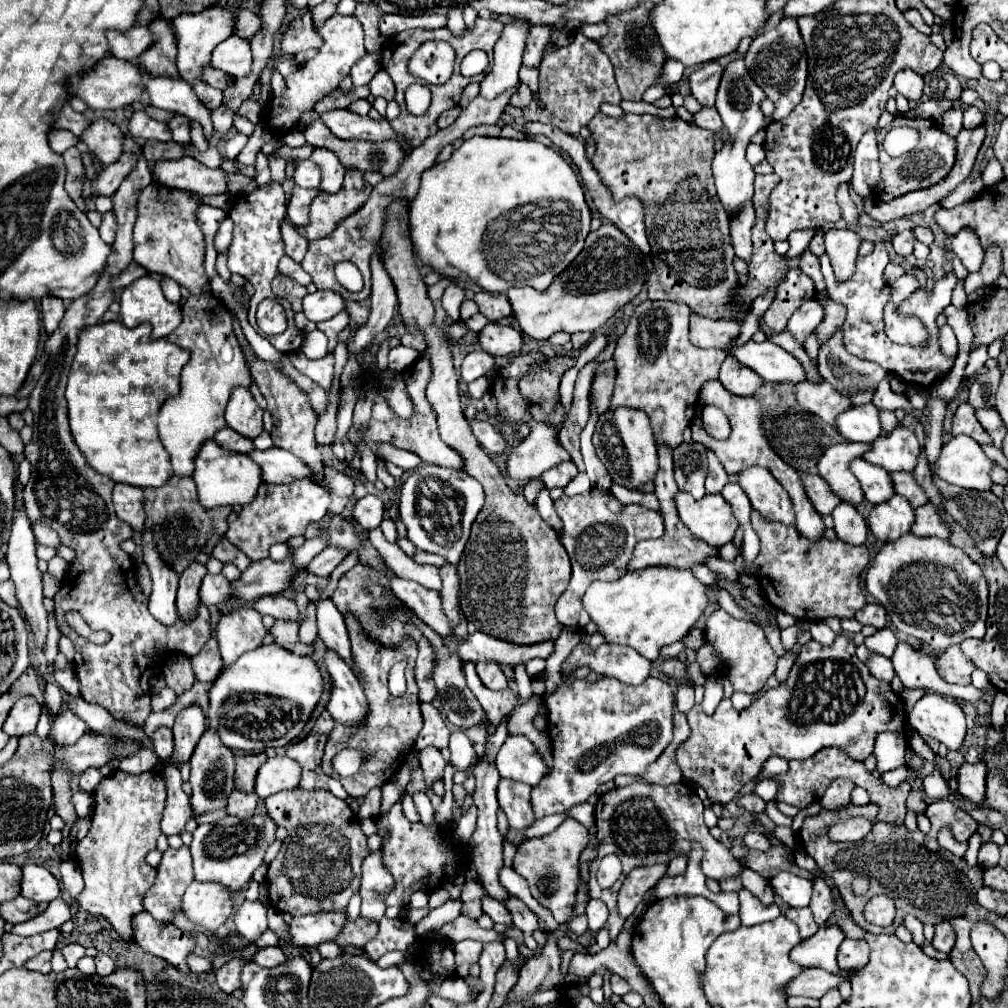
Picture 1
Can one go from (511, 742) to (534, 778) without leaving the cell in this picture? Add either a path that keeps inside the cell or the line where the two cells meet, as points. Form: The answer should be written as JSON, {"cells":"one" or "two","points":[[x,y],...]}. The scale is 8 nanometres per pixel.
{"cells":"one","points":[[532,773]]}

